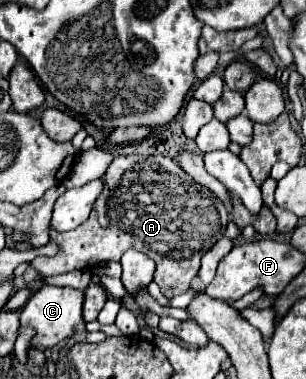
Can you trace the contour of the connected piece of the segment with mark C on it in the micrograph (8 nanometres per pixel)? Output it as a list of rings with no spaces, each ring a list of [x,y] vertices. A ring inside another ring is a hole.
[[[44,285],[38,293],[32,295],[32,299],[26,303],[20,325],[32,325],[36,329],[36,337],[32,339],[32,347],[48,349],[58,345],[60,341],[72,337],[74,333],[84,331],[84,319],[82,319],[82,303],[84,303],[84,291],[72,289],[72,287],[56,287],[56,285]]]

